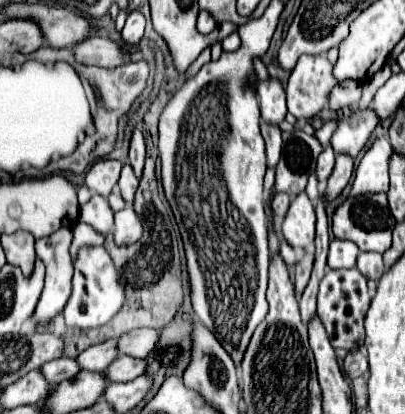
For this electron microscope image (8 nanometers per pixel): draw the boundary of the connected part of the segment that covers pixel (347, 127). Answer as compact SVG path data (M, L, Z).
M371 107L365 111L353 111L351 117L339 121L339 127L331 137L333 151L357 157L357 153L367 145L377 123L379 119L375 119L375 111L371 111Z

